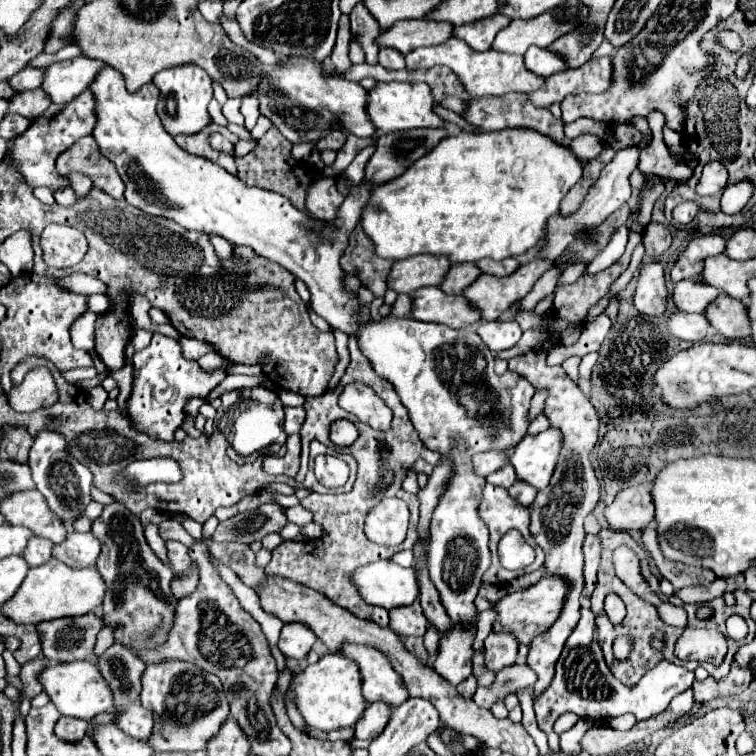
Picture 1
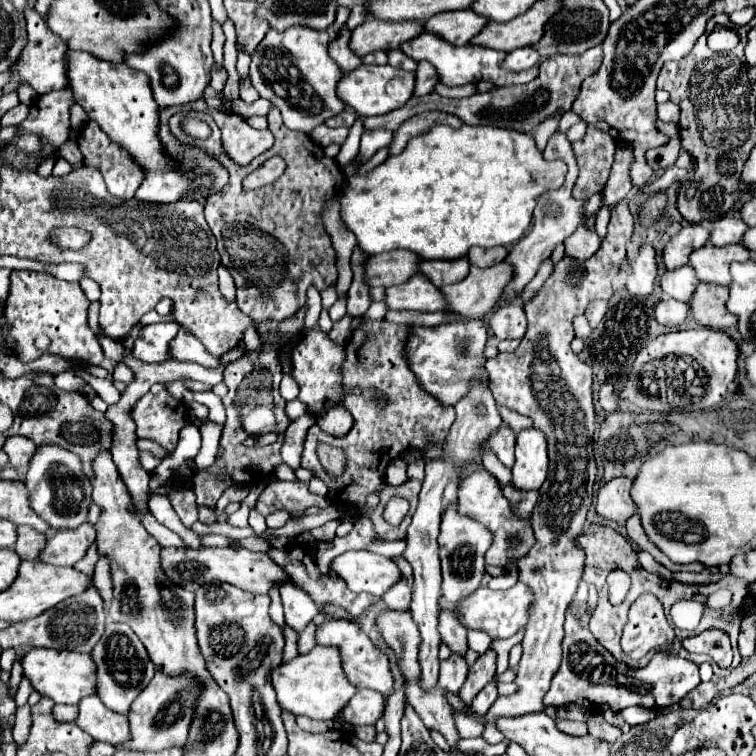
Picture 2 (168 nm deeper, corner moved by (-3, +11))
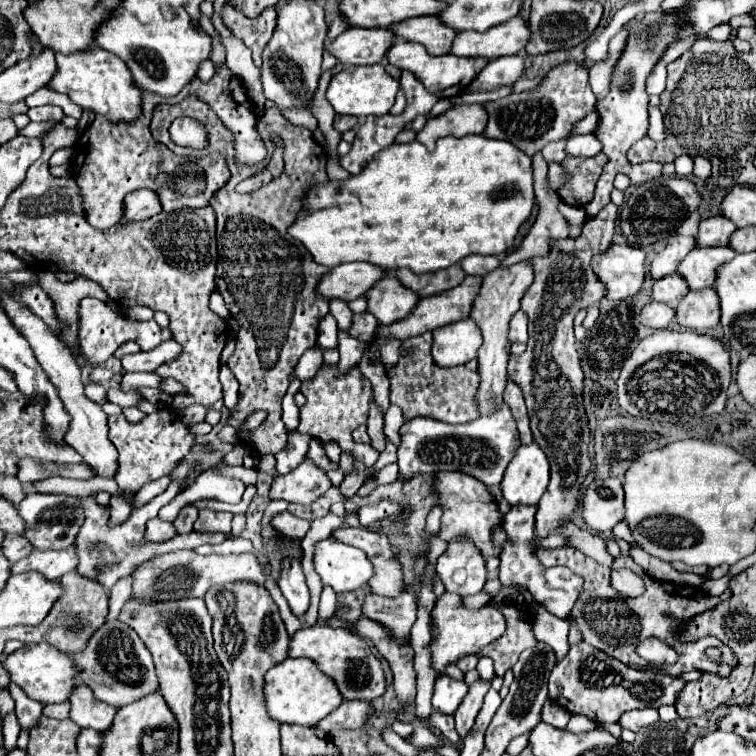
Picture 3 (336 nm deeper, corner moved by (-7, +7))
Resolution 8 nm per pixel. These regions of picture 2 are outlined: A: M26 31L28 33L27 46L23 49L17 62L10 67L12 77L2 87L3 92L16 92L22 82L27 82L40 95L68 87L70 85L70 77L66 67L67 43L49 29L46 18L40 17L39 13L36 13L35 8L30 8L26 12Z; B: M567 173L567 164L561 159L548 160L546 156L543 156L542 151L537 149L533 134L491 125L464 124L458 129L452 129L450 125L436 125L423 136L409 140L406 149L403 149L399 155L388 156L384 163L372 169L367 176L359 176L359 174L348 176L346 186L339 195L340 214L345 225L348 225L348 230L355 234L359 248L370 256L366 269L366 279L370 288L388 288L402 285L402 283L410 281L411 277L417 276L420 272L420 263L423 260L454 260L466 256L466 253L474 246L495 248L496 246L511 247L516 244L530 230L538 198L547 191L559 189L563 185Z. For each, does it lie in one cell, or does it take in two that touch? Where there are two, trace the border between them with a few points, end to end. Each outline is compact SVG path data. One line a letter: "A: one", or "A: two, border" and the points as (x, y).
A: one
B: two, border (370, 256), (379, 252), (390, 251), (394, 248), (406, 248), (416, 252), (424, 259)

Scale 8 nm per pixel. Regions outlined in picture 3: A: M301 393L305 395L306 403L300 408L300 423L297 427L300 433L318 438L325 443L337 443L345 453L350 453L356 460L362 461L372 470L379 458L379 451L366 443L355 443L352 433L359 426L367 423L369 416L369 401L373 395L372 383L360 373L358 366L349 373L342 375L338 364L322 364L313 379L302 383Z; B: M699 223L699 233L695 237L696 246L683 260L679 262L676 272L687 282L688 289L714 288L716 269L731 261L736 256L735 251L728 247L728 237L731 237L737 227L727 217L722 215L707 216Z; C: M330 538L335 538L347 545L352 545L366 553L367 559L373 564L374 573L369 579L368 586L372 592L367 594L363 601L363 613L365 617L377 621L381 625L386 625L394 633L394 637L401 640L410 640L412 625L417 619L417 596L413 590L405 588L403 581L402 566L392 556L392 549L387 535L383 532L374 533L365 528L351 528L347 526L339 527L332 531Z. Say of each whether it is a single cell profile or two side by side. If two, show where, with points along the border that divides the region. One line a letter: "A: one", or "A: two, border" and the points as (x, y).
A: one
B: two, border (696, 246), (712, 246), (727, 246)
C: two, border (405, 588), (396, 596), (390, 597), (372, 592)

